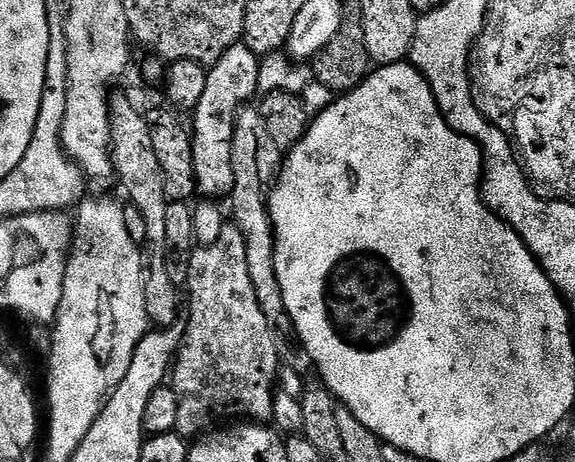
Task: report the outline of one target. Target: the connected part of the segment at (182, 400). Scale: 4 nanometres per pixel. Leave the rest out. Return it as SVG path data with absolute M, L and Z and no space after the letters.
M226 225L223 229L221 242L216 245L203 247L199 246L198 248L195 248L192 252L192 254L189 255L189 258L187 260L186 266L188 266L188 279L186 281L186 285L188 287L188 321L184 323L184 335L183 335L183 341L180 343L180 348L177 351L176 358L173 362L173 369L170 373L170 385L175 389L175 395L178 397L178 418L176 420L175 425L175 431L177 434L183 436L187 439L194 439L198 436L201 436L204 432L207 432L210 428L213 428L214 426L217 426L219 423L217 423L220 419L228 419L224 421L230 421L233 419L230 419L232 417L240 416L240 417L248 417L250 421L256 422L256 423L266 423L269 422L273 418L273 403L274 403L274 397L278 391L278 386L276 386L276 379L278 377L278 369L280 370L282 365L282 360L278 354L278 351L276 349L276 345L274 345L274 341L272 341L272 336L270 335L270 330L268 329L268 324L266 320L266 315L264 315L262 308L260 308L260 303L258 303L258 298L256 298L256 291L254 289L254 284L252 283L252 279L250 278L250 272L248 270L248 259L246 259L246 245L245 240L243 238L243 235L241 231L235 226L235 225Z

